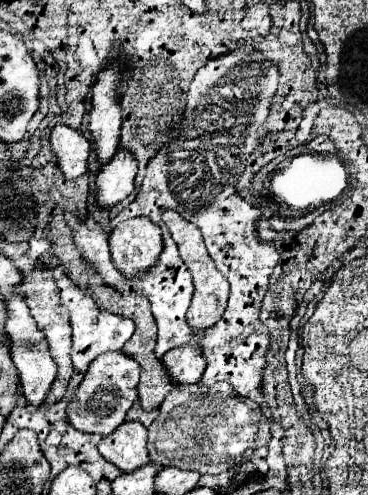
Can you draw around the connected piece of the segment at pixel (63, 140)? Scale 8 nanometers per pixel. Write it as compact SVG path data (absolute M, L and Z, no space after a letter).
M56 124L50 134L50 144L58 156L58 168L66 178L78 178L88 170L90 142L78 130L66 124Z

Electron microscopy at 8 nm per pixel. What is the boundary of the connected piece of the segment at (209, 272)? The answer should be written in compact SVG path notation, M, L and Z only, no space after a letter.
M174 210L164 212L164 222L166 222L166 226L168 226L168 230L170 230L174 242L176 242L178 248L180 248L182 260L186 262L186 266L188 266L192 278L194 278L196 290L194 290L192 304L190 304L188 314L186 314L186 322L188 322L188 326L192 328L192 334L198 334L198 332L202 332L202 330L206 330L206 328L212 328L212 326L224 316L226 302L228 302L228 294L230 294L230 284L228 284L228 280L224 278L224 274L216 270L216 266L214 266L214 262L210 260L210 254L206 252L206 246L204 246L204 242L202 242L202 234L200 234L200 230L198 230L194 224L186 222L186 220L184 220L178 212L174 212Z

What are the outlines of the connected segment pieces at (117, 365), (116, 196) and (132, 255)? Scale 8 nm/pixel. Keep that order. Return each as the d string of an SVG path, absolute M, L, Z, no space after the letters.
M108 352L90 364L84 380L76 388L74 400L68 404L68 420L70 424L88 434L112 434L122 422L134 400L138 398L138 380L140 380L140 366L136 360L130 360L124 352Z
M118 148L114 158L102 166L96 186L98 186L98 204L102 208L112 208L124 200L134 190L134 176L138 172L138 162L130 150Z
M130 218L110 232L110 254L128 278L154 266L162 252L162 230L148 218Z

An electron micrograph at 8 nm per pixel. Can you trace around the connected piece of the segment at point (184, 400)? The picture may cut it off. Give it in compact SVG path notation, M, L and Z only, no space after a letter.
M226 382L206 388L190 384L172 388L160 406L158 418L148 428L148 456L158 466L176 466L200 474L222 474L244 462L254 450L270 442L270 422L260 406L246 400Z

